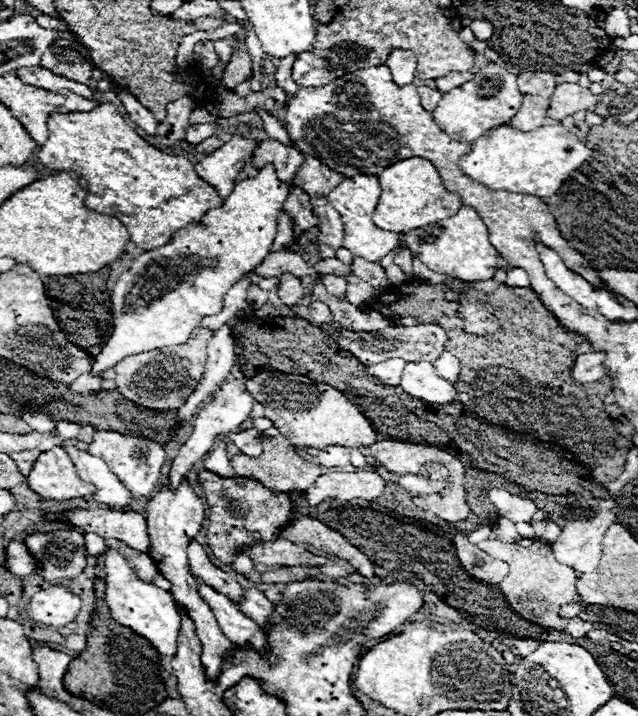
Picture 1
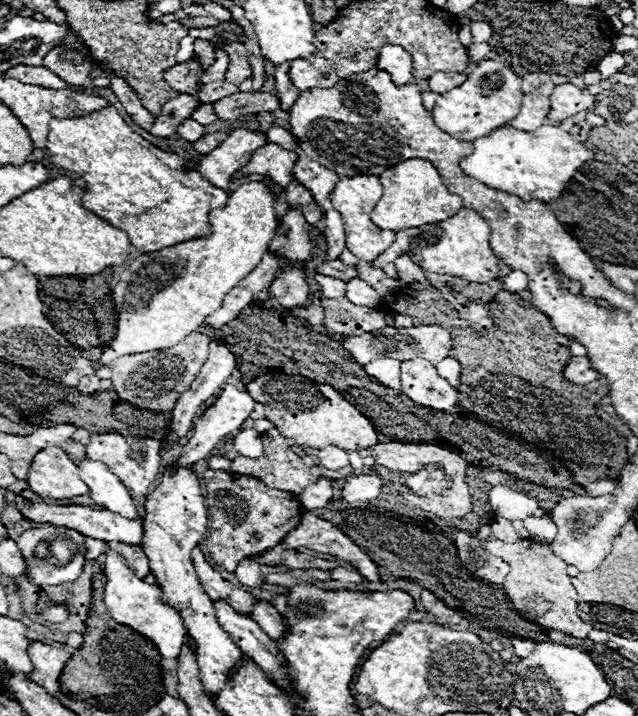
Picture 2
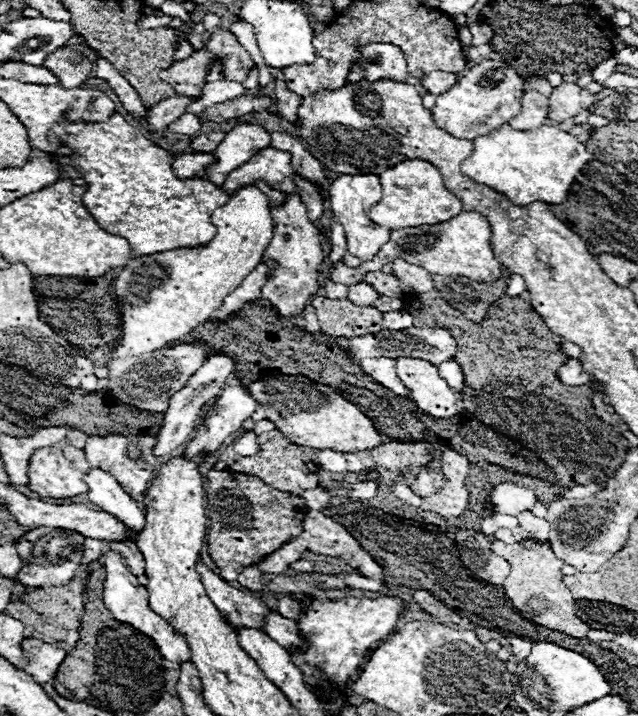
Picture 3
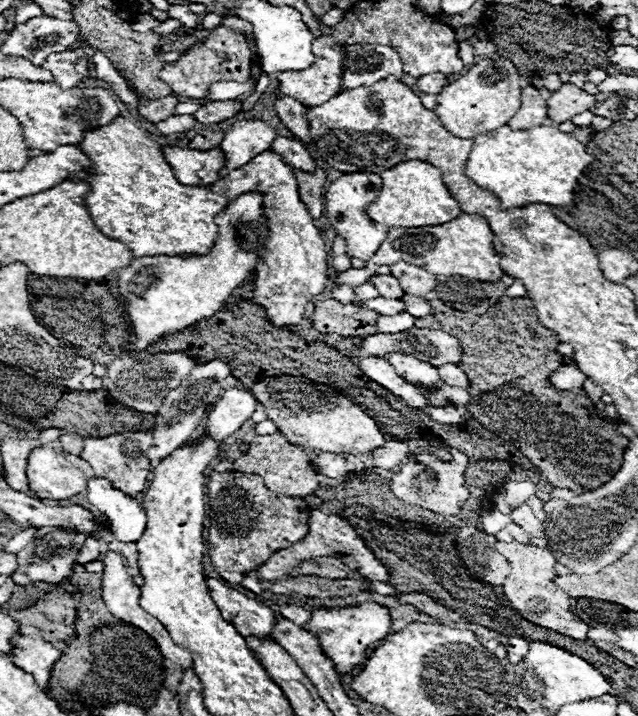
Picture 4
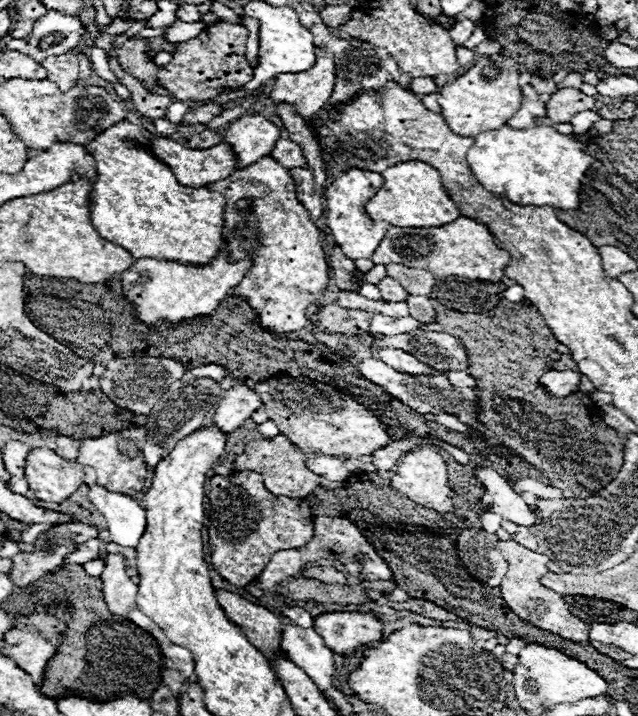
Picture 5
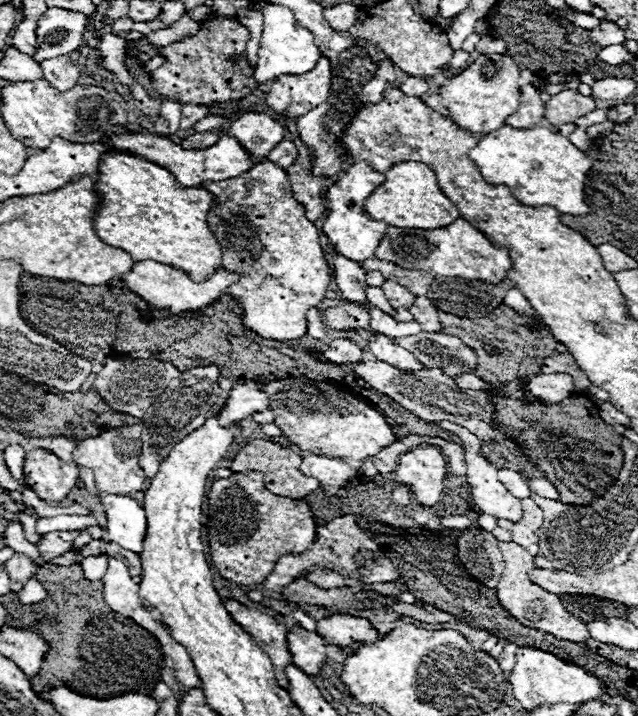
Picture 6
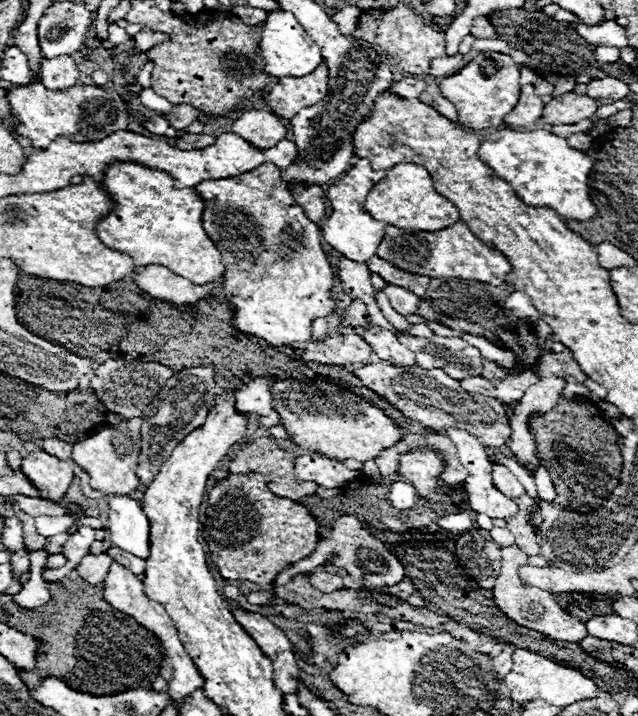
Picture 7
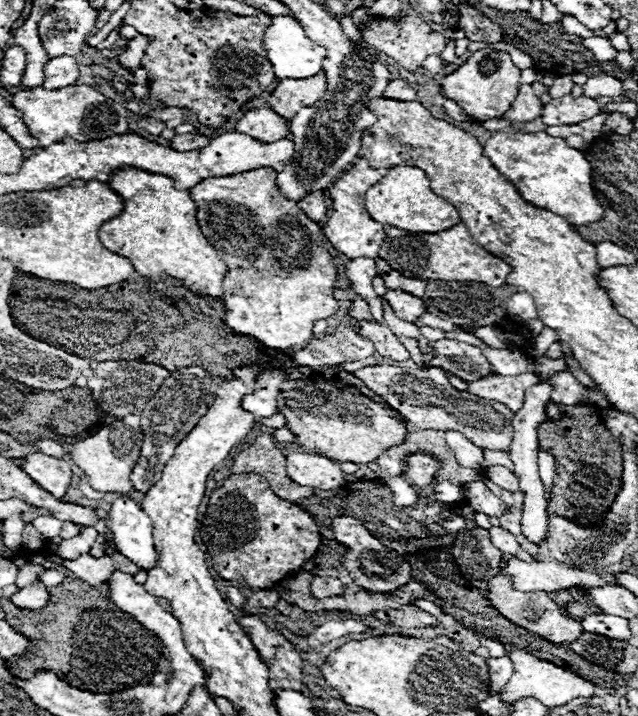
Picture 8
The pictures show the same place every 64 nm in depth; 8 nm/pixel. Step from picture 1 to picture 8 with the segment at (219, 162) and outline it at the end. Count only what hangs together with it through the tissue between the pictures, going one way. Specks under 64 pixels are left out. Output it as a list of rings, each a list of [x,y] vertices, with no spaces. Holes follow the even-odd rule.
[[[254,108],[246,112],[236,122],[236,130],[248,136],[254,136],[256,140],[262,140],[262,142],[274,142],[274,140],[286,138],[290,132],[288,120],[276,114],[272,108]]]

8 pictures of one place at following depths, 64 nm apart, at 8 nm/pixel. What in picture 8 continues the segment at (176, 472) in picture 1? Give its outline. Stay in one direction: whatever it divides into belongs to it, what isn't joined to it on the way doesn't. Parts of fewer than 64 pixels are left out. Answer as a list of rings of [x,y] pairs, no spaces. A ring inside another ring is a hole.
[[[274,368],[270,372],[264,372],[258,376],[256,392],[250,396],[244,396],[242,408],[252,412],[256,418],[268,418],[278,412],[276,396],[280,394],[280,384],[286,380],[286,372],[282,368]]]

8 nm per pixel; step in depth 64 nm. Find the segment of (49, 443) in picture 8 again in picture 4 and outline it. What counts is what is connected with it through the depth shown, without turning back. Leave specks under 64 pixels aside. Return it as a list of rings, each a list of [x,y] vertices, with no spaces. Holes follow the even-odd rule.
[[[62,434],[60,436],[60,444],[62,444],[62,450],[68,452],[68,454],[80,454],[82,450],[82,444],[84,444],[84,438],[76,436],[76,434]]]

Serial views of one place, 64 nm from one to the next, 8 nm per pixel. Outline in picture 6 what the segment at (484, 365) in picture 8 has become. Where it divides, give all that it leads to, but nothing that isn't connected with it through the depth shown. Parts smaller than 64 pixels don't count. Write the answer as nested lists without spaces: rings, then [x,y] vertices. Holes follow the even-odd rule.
[[[422,332],[418,336],[394,338],[396,344],[414,352],[424,368],[442,368],[448,376],[460,376],[464,372],[474,372],[478,366],[476,352],[466,346],[460,338],[436,332]]]

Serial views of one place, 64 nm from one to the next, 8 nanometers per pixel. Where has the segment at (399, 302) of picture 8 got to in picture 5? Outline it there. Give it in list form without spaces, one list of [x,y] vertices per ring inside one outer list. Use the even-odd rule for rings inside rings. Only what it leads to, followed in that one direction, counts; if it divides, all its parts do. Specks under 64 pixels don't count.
[[[384,278],[380,284],[378,284],[380,292],[382,292],[382,298],[386,302],[406,302],[408,298],[408,292],[394,280],[394,278]]]

